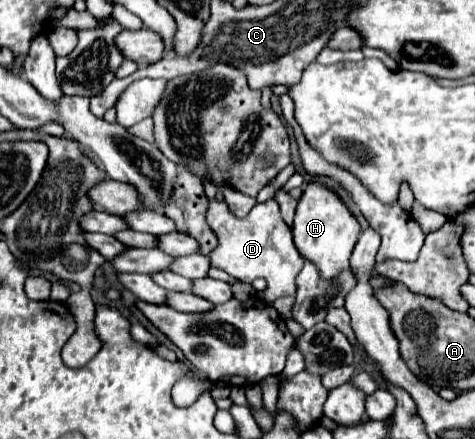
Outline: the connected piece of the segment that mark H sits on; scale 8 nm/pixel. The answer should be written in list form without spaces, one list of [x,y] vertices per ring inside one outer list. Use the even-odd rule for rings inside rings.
[[[307,184],[303,196],[297,204],[295,224],[293,224],[293,242],[299,254],[317,266],[317,272],[323,280],[333,280],[349,268],[349,258],[359,236],[359,222],[347,210],[347,206],[325,186]]]

